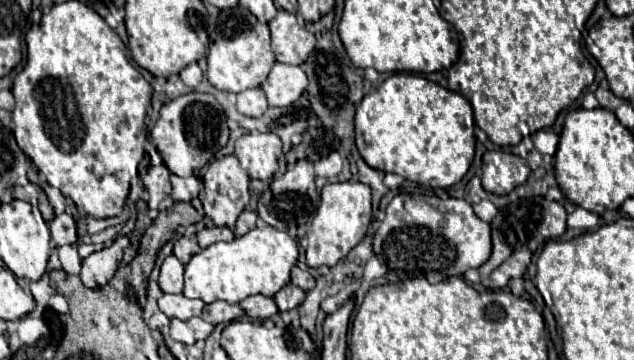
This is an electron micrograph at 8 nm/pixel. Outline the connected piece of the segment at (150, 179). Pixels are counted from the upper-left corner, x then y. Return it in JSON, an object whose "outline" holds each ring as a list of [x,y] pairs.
{"outline":[[[151,151],[151,167],[143,177],[145,191],[149,193],[149,201],[147,201],[149,209],[157,209],[157,205],[171,193],[170,176],[171,173],[161,161],[161,157],[155,151]]]}

